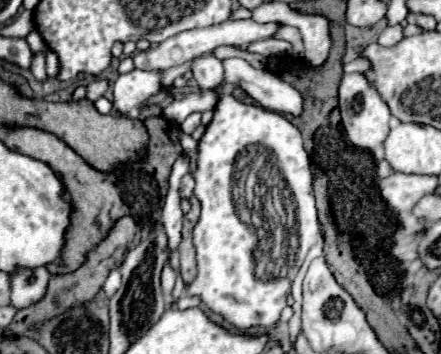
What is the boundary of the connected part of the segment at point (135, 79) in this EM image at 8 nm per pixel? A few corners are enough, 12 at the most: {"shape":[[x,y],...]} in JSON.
{"shape":[[140,69],[114,81],[114,113],[128,115],[160,89],[160,73]]}

